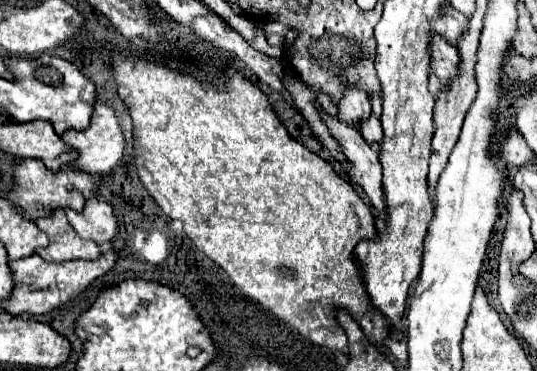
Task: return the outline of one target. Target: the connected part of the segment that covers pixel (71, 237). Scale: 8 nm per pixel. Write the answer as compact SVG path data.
M56 210L48 218L38 218L36 224L42 232L48 232L48 238L50 238L48 248L38 250L38 254L44 260L68 262L68 260L76 260L76 258L84 258L84 260L98 260L100 258L98 244L92 240L80 238L74 232L74 228L70 226L64 210Z

